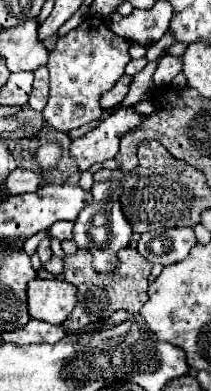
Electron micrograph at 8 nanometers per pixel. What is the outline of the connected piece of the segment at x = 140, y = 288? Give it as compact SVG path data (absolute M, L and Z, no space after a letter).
M79 248L75 254L65 258L65 270L63 276L67 282L71 282L77 288L77 304L71 312L71 316L63 322L63 328L67 332L67 336L81 332L87 324L95 322L95 318L109 318L111 314L119 312L119 310L127 310L131 314L137 314L139 308L147 302L147 280L151 274L151 264L147 264L147 260L143 260L143 256L139 256L139 252L135 248L121 248L119 250L119 264L115 270L111 272L97 272L91 264L93 256L89 250Z

